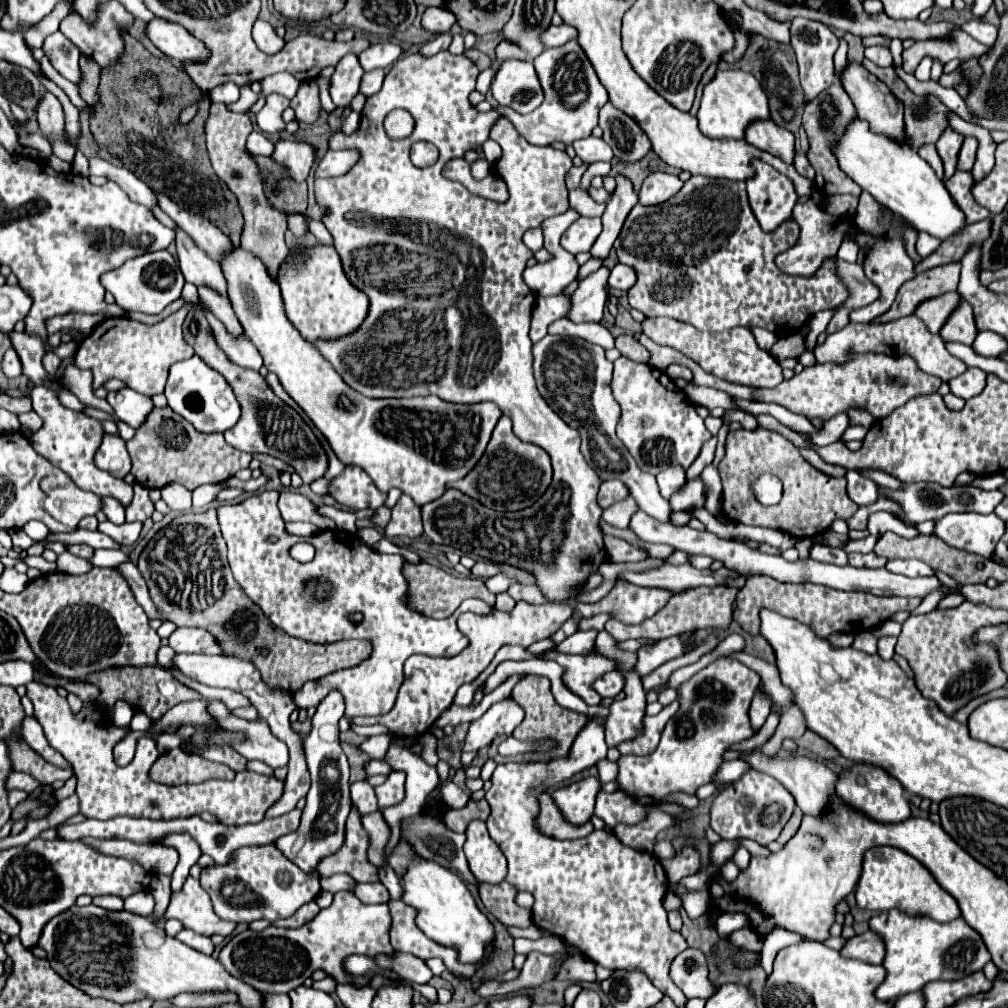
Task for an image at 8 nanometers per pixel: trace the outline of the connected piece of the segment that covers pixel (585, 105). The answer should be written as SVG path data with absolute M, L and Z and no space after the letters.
M569 40L567 44L557 48L545 48L533 60L533 64L545 92L543 104L527 116L521 116L511 108L500 105L494 109L509 118L515 130L535 146L547 146L551 142L571 144L579 138L591 136L591 130L597 126L597 114L609 98L607 90L601 86L591 62L587 60L583 48L579 48L577 40Z

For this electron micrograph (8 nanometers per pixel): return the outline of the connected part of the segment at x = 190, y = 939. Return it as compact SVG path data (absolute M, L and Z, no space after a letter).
M185 928L177 934L177 940L181 940L183 944L187 944L187 946L191 946L193 950L199 950L199 952L203 952L203 954L213 954L213 950L215 950L215 946L211 944L211 940L209 940L207 936L195 934L195 932L185 930Z

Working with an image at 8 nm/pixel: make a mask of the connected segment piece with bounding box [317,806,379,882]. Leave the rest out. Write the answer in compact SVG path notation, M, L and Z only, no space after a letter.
M353 806L345 826L345 842L335 854L319 860L317 864L319 874L333 876L339 872L347 872L357 882L377 882L379 868L369 862L367 848L369 848L369 834L361 824L357 806Z

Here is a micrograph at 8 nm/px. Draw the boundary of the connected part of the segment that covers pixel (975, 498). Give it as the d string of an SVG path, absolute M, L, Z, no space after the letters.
M903 482L899 490L891 490L887 486L879 486L879 496L885 496L897 504L901 504L903 514L909 522L925 522L925 520L939 520L941 516L949 512L979 512L979 514L991 514L995 506L1003 500L1001 490L981 490L975 486L951 486L943 488L935 482Z

